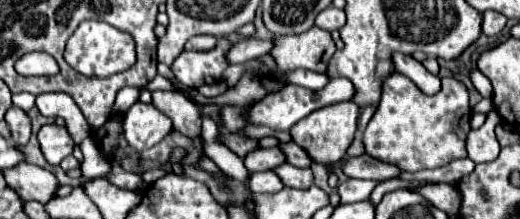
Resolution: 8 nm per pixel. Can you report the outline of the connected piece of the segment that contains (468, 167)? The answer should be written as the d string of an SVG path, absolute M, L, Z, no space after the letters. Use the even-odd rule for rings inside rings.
M464 158L464 160L456 160L456 162L450 162L446 166L440 166L436 170L422 170L422 172L416 172L416 174L406 174L406 172L400 172L398 178L402 180L420 180L420 182L458 182L462 176L468 176L470 172L474 170L474 162L470 162L470 158Z

